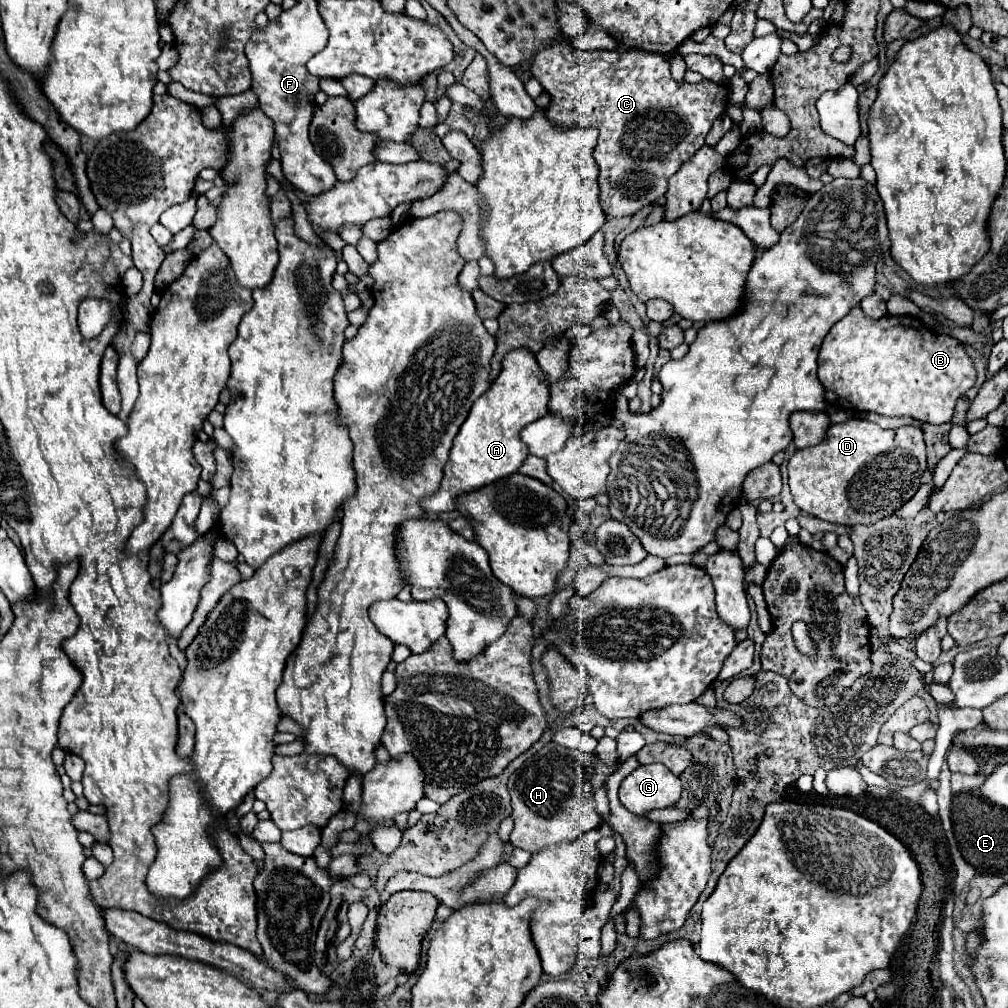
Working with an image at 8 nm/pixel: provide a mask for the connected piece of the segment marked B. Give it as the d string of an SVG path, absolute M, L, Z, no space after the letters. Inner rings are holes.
M853 307L841 321L837 321L837 325L831 327L831 333L825 337L823 351L819 351L817 377L825 389L825 401L833 407L875 411L889 417L909 415L921 423L943 425L951 421L957 399L973 387L977 373L963 343L955 337L935 333L915 317L885 315L881 319L871 319L865 317L859 307Z

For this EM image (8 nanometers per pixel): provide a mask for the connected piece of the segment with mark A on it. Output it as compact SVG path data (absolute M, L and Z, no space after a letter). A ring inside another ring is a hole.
M515 349L505 355L503 369L491 387L473 403L473 409L461 425L455 445L449 453L449 461L443 469L443 481L433 497L423 497L421 507L429 515L441 511L453 511L455 501L461 493L479 489L495 479L517 473L521 463L527 459L527 445L521 441L521 429L541 419L549 409L549 383L537 359L529 349Z

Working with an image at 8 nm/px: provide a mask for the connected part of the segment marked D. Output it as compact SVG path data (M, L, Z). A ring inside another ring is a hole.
M851 419L831 425L823 443L793 453L789 459L789 489L793 493L795 505L817 519L849 527L859 523L867 525L877 523L901 509L901 505L905 505L917 493L925 471L925 441L921 429L909 425L887 431L867 419Z

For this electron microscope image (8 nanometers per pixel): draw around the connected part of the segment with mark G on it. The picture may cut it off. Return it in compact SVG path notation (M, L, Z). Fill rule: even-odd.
M651 763L639 765L619 787L621 805L635 813L645 815L653 809L665 809L679 801L681 781L665 765Z

